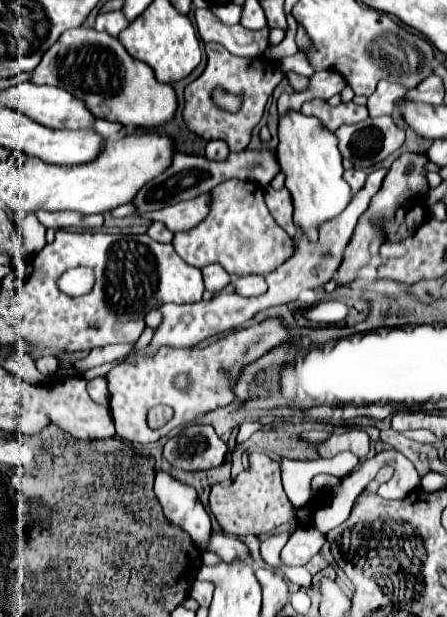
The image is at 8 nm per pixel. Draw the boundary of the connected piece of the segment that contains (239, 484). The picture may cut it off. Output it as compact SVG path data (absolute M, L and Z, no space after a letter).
M250 453L250 469L240 473L232 485L214 485L210 491L210 511L216 515L218 525L222 527L222 533L226 535L262 535L272 533L282 525L288 525L292 517L296 515L300 523L310 523L310 515L316 507L324 503L324 497L318 495L310 507L294 509L290 499L284 493L282 481L280 481L280 467L268 459L266 455L252 455Z

